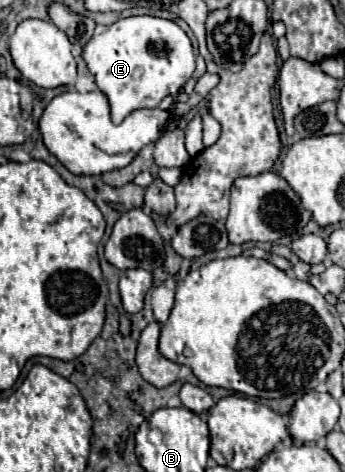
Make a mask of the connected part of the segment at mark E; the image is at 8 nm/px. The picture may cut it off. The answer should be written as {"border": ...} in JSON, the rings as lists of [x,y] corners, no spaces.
{"border":[[[130,16],[114,22],[106,32],[90,38],[82,58],[110,102],[114,124],[134,110],[158,108],[166,96],[184,88],[196,70],[196,54],[188,34],[174,20],[156,16]]]}

